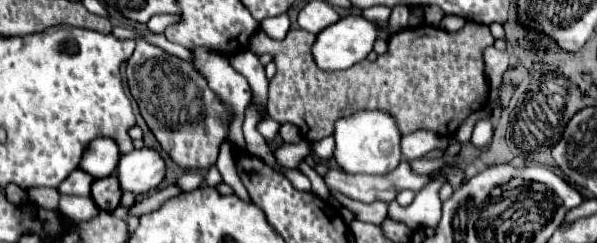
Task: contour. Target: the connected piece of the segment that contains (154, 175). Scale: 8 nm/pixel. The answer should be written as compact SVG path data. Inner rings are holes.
M135 149L133 153L121 157L117 177L123 191L133 191L135 195L141 195L163 181L165 159L155 149Z

